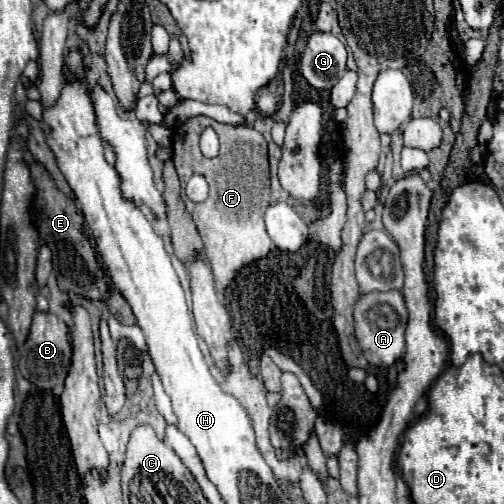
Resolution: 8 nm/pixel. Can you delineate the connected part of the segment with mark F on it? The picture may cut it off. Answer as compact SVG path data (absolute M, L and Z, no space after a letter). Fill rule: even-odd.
M193 116L185 120L181 126L173 130L173 162L185 188L187 180L193 174L205 176L209 184L209 196L203 202L191 202L187 196L183 198L189 214L193 216L201 240L205 256L213 268L215 284L219 292L231 284L237 270L253 260L259 260L269 254L273 242L269 240L263 224L265 208L271 200L269 190L269 162L267 162L267 142L261 132L249 126L227 126L219 124L207 116ZM211 126L221 134L221 152L217 158L205 158L199 150L201 132Z

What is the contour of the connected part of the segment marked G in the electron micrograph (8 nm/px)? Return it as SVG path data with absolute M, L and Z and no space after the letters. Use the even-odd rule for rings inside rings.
M313 32L301 54L301 74L317 90L329 90L345 72L347 50L329 32Z

